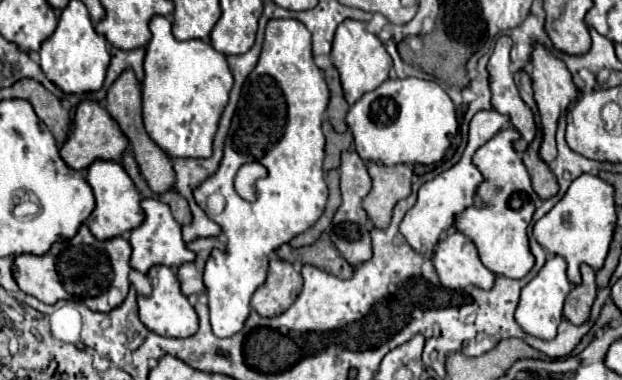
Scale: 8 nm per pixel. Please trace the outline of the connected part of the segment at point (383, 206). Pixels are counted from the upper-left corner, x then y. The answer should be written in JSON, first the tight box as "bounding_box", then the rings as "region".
{"bounding_box":[362,162,412,228],"region":[[[368,162],[366,168],[372,178],[372,190],[362,206],[376,228],[386,228],[396,202],[410,196],[412,170],[406,164],[386,166],[380,162]]]}

